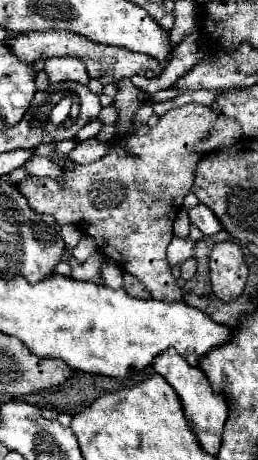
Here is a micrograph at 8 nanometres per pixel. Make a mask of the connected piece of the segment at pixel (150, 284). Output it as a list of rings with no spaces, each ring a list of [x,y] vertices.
[[[130,78],[118,80],[112,104],[118,110],[118,134],[108,142],[108,154],[94,164],[76,164],[70,170],[62,172],[62,182],[58,182],[56,178],[28,176],[16,186],[30,200],[30,206],[34,210],[52,214],[60,226],[76,224],[84,234],[96,238],[100,254],[112,258],[120,268],[136,276],[152,298],[164,302],[180,302],[182,292],[170,272],[166,246],[172,240],[172,222],[182,209],[184,196],[190,192],[194,182],[194,170],[202,160],[202,152],[198,152],[196,148],[210,136],[210,130],[218,120],[218,112],[206,104],[186,104],[182,108],[166,112],[155,127],[146,124],[136,126],[134,114],[144,104],[144,98],[146,94],[136,88]]]

